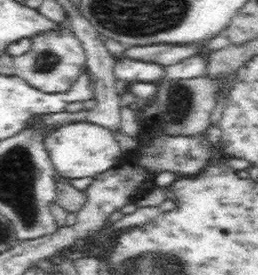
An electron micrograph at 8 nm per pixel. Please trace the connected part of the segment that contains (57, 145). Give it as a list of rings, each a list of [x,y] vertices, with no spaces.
[[[35,114],[27,120],[25,128],[41,133],[43,148],[53,163],[56,174],[63,178],[98,177],[102,172],[112,169],[121,160],[123,153],[109,129],[98,124],[77,121],[64,123],[63,126],[48,126],[42,122],[45,114]]]

